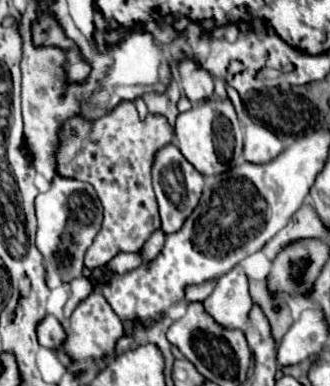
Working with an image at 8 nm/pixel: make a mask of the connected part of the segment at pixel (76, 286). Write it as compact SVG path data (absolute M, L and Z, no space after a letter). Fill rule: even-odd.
M81 276L81 278L75 278L71 282L71 294L69 294L69 300L65 304L65 318L71 316L71 312L77 308L77 304L81 300L85 300L91 294L91 290L93 290L93 284L91 284L89 278Z

